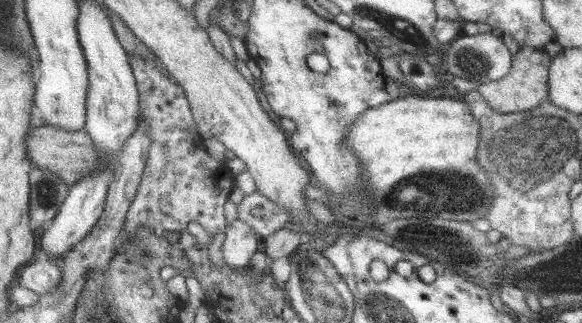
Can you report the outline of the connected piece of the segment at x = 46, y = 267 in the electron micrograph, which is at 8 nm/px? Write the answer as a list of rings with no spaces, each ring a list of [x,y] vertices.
[[[41,257],[34,263],[28,264],[21,269],[17,283],[28,287],[40,295],[53,292],[61,282],[61,263],[63,257]]]

